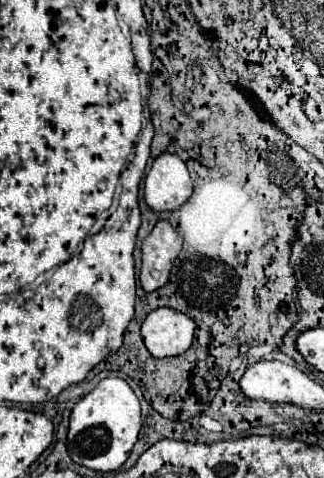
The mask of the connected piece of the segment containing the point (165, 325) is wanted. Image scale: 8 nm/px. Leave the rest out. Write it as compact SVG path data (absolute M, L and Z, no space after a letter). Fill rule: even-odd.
M159 307L145 317L141 335L153 357L175 357L191 347L195 327L195 321L181 311Z

